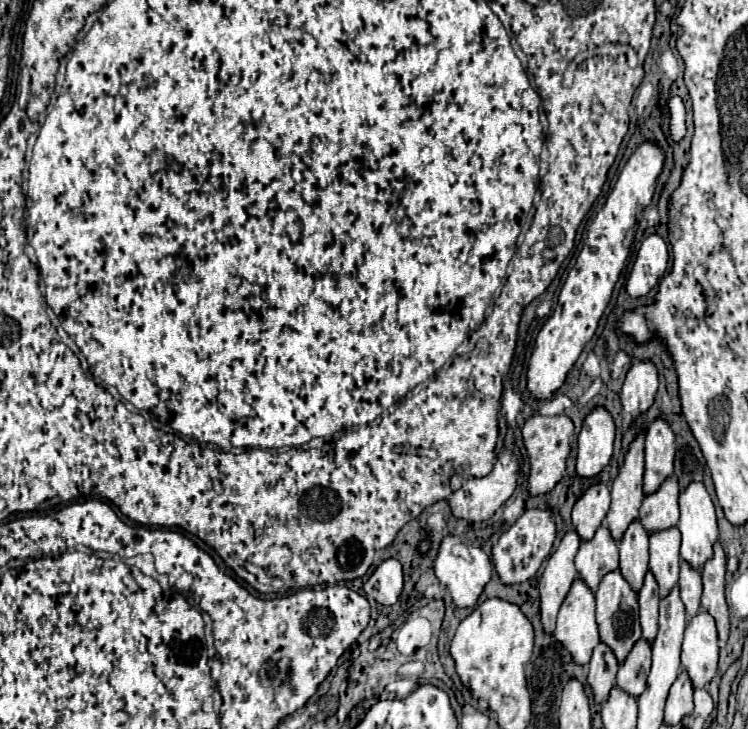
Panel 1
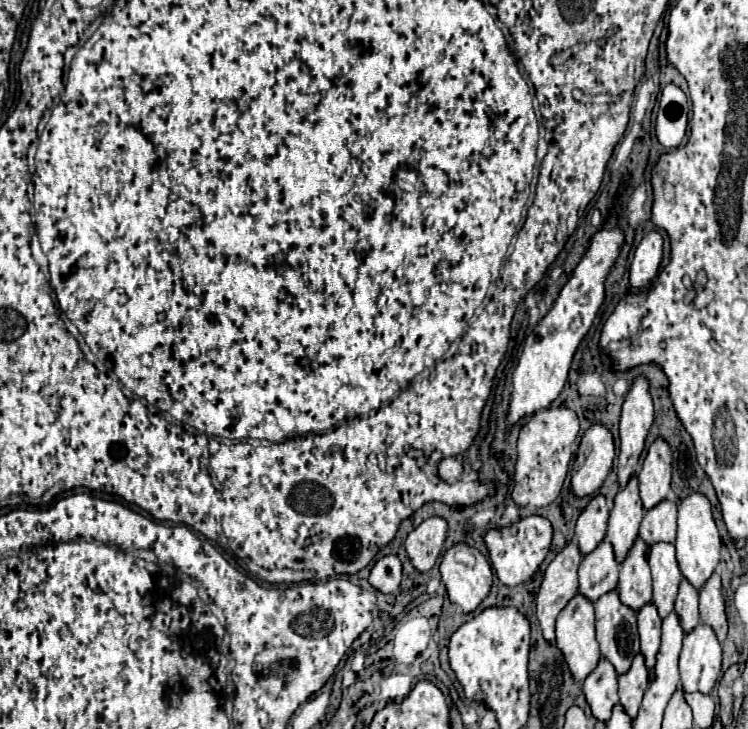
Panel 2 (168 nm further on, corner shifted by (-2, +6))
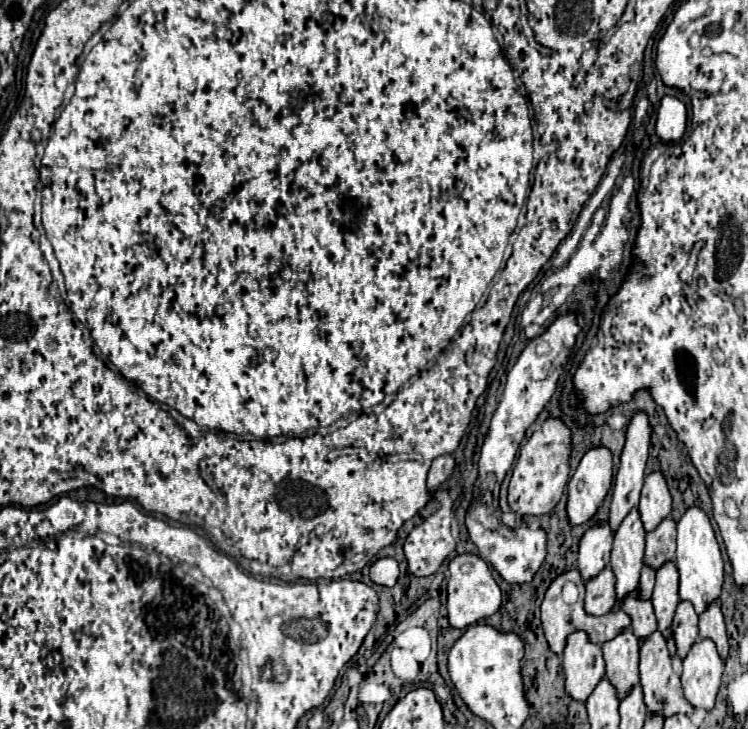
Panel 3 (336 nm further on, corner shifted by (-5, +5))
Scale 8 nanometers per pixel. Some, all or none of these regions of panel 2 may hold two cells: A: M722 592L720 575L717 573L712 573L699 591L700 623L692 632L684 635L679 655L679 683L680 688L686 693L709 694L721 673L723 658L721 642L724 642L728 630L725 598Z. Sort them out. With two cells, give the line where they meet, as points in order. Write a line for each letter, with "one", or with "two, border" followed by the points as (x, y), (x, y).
A: two, border (700, 623), (705, 623), (714, 632), (715, 637), (720, 643)

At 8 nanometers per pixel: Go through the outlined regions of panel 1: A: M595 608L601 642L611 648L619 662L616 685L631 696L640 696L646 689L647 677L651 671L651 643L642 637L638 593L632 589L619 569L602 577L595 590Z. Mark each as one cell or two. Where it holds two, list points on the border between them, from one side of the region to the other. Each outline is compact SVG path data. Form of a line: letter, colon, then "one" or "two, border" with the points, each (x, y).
A: two, border (641, 637), (633, 644), (621, 665)

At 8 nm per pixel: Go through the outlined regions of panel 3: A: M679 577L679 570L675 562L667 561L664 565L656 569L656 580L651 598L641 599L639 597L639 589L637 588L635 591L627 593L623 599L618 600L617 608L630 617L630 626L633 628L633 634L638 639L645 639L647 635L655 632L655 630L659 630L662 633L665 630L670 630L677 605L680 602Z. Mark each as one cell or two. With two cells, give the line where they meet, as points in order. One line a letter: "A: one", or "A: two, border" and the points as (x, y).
A: two, border (650, 598), (654, 614), (658, 629)

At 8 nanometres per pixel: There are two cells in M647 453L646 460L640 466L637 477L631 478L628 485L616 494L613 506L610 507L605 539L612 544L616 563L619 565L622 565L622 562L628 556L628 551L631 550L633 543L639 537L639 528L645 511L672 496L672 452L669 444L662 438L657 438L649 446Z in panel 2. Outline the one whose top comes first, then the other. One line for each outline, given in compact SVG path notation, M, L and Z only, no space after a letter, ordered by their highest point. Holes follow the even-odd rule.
M657 438L637 473L640 501L644 511L671 498L672 452L667 442Z
M637 477L630 479L628 485L616 494L613 502L605 539L612 544L616 563L622 565L639 537L639 528L645 513L640 501Z

